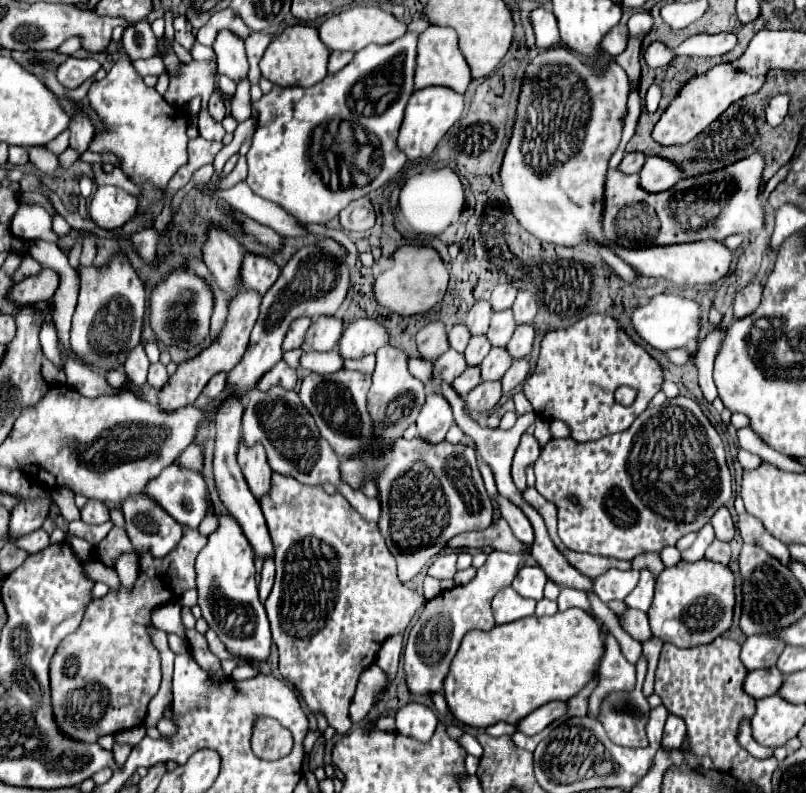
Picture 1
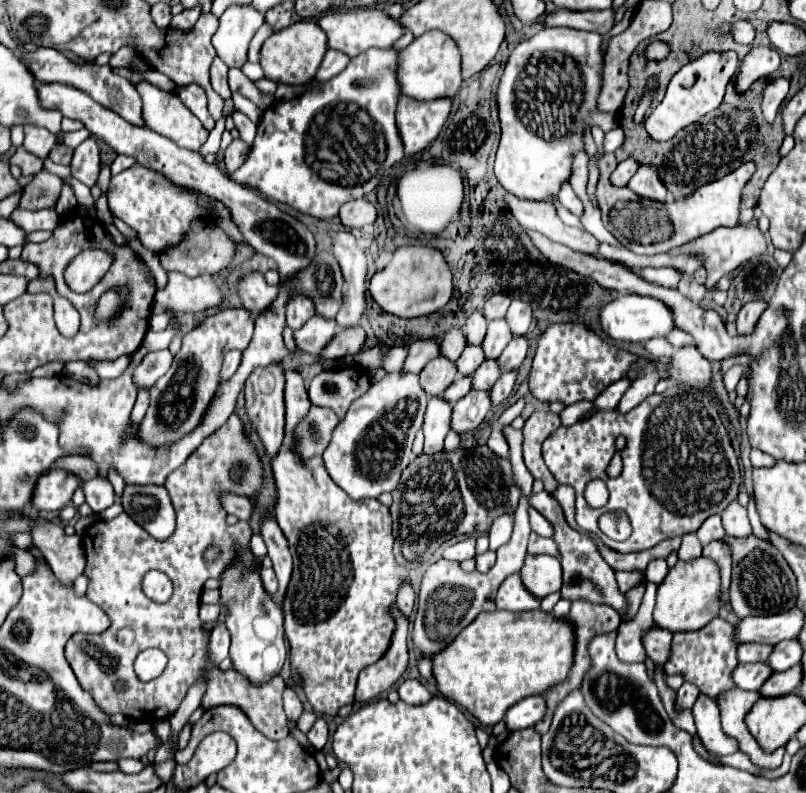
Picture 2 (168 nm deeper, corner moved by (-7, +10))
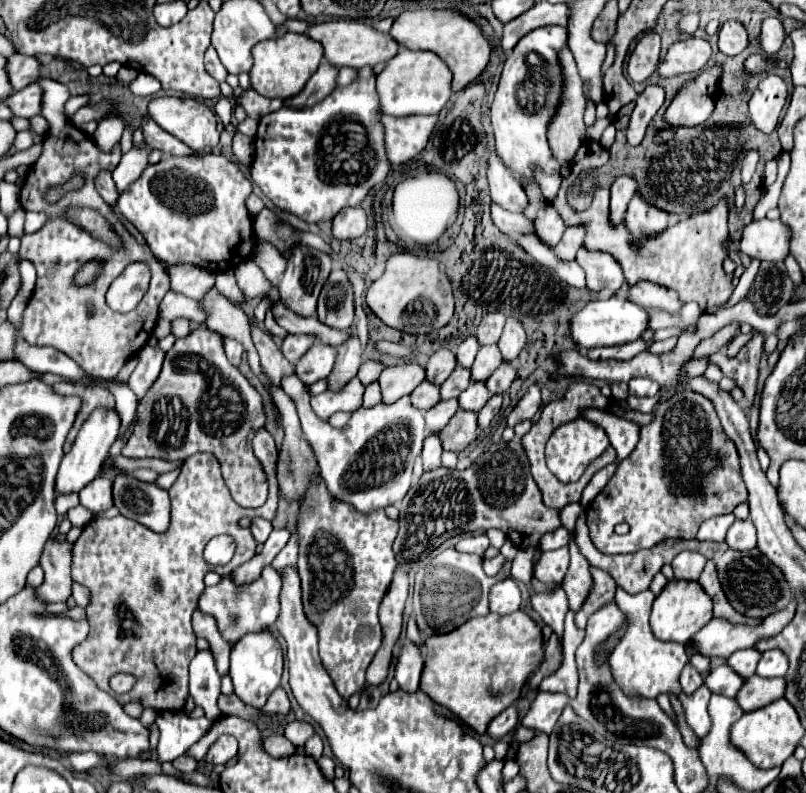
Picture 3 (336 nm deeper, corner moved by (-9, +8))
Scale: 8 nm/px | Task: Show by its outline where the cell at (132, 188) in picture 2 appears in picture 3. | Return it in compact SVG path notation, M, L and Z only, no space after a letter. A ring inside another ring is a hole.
M148 144L132 146L112 172L112 178L122 192L118 198L118 212L144 236L146 244L154 252L156 260L162 266L176 266L176 264L192 264L212 272L224 272L238 266L242 260L250 258L256 246L252 218L246 208L246 198L252 192L250 180L242 174L238 164L230 162L224 156L206 154L206 156L164 156L158 164L148 162L152 148Z

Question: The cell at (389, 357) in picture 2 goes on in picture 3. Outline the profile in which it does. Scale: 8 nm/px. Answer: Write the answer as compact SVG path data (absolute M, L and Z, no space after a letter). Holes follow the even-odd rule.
M364 362L362 368L358 370L358 380L360 380L364 386L368 386L368 384L372 384L372 382L378 380L382 368L384 368L384 366L382 366L380 362Z

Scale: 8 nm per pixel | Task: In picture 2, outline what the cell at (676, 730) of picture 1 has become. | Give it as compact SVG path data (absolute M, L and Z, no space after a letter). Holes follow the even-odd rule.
M684 682L684 684L680 686L680 690L676 692L676 712L692 708L692 706L694 706L694 702L698 700L698 694L700 694L700 692L696 690L696 686L692 686L692 684Z

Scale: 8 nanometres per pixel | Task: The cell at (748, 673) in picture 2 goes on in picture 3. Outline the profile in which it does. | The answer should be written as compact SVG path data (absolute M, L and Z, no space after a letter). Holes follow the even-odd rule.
M718 666L714 668L714 672L708 672L708 676L704 678L704 686L712 692L712 694L722 694L722 696L730 696L734 698L738 688L742 688L744 680L742 676L738 676L730 666Z

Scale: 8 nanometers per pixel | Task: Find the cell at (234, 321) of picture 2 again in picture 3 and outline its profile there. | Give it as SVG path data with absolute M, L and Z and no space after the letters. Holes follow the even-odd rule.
M200 326L192 330L188 336L178 338L176 344L166 352L160 376L138 404L138 422L126 446L122 448L122 456L160 458L172 462L178 458L190 458L196 452L208 452L216 456L216 460L220 462L222 476L232 498L244 508L258 508L266 502L268 488L262 466L258 464L258 460L254 460L250 438L260 428L264 428L264 424L266 424L266 414L264 414L262 396L256 392L254 386L250 386L250 382L242 376L242 372L226 360L226 354L222 352L220 334L208 330L206 326Z

